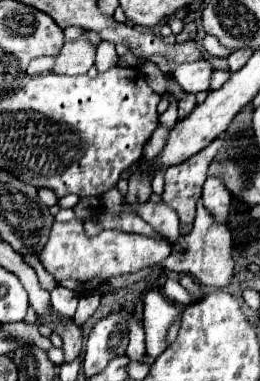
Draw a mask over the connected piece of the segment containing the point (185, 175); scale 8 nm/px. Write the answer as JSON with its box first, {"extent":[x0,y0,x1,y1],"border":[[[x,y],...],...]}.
{"extent":[162,139,220,223],"border":[[[220,139],[212,141],[208,147],[192,155],[188,161],[172,165],[164,171],[166,189],[162,193],[162,199],[178,213],[182,223],[194,221],[196,197],[202,195],[202,185],[208,177],[208,167],[218,149],[220,149]]]}

